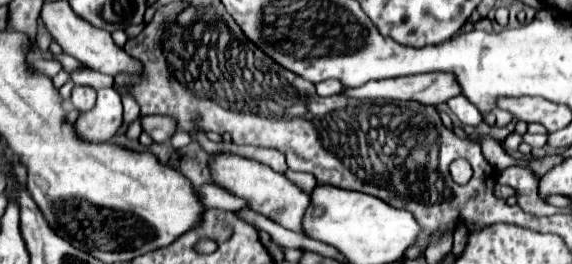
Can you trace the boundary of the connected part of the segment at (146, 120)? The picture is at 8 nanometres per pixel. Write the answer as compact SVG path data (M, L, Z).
M143 116L141 118L143 132L147 132L153 142L167 142L175 132L173 124L175 122L169 116Z

